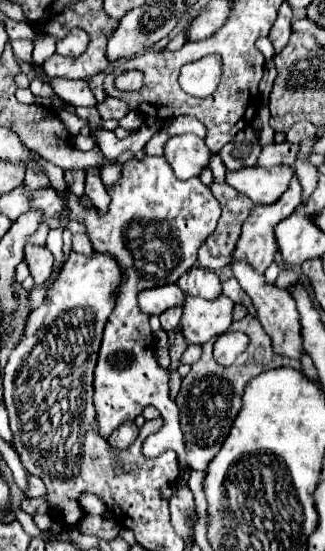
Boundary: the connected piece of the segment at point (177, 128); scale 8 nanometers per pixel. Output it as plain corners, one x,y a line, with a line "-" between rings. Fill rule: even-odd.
177,116
177,118
173,118
171,124
169,124
169,134
175,136
175,134
185,134
185,132
193,132
199,138
205,138
207,128
195,116

